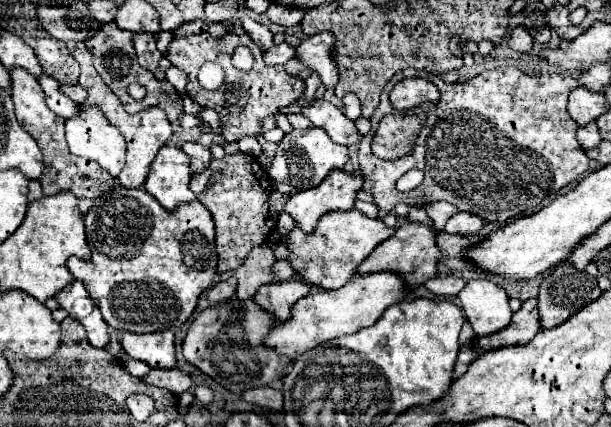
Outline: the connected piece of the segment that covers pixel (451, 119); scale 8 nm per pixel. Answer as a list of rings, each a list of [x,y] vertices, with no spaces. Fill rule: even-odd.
[[[498,67],[492,71],[484,71],[476,75],[474,79],[466,83],[444,83],[436,75],[428,71],[416,71],[416,69],[404,69],[394,75],[390,81],[396,85],[402,79],[410,77],[422,77],[432,81],[440,89],[440,101],[418,105],[414,109],[408,109],[404,113],[418,115],[426,113],[426,121],[422,123],[422,129],[412,145],[412,151],[400,159],[384,161],[372,155],[370,141],[372,131],[360,137],[360,169],[364,173],[364,191],[372,193],[376,197],[376,205],[384,211],[392,211],[398,201],[408,205],[428,205],[430,201],[448,201],[458,205],[460,211],[474,213],[488,223],[504,225],[506,221],[520,217],[524,213],[536,211],[536,207],[568,183],[580,179],[588,171],[588,157],[582,151],[580,143],[576,141],[576,123],[572,123],[566,103],[568,95],[574,87],[578,87],[578,81],[572,75],[540,75],[530,77],[518,71],[516,67]],[[410,169],[424,171],[424,181],[418,189],[408,193],[396,191],[396,181]]]

